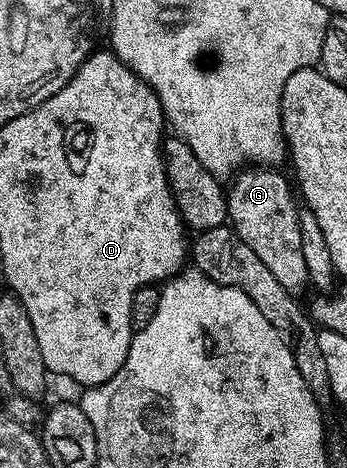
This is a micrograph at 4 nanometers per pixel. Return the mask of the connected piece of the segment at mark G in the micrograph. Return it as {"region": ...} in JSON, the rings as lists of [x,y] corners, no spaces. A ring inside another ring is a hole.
{"region":[[[262,165],[239,170],[228,187],[226,213],[229,226],[234,228],[240,241],[264,261],[272,277],[276,277],[284,289],[299,293],[307,290],[310,281],[308,265],[304,263],[304,252],[300,247],[300,203],[291,180],[286,180],[278,171],[281,170],[267,169]]]}

